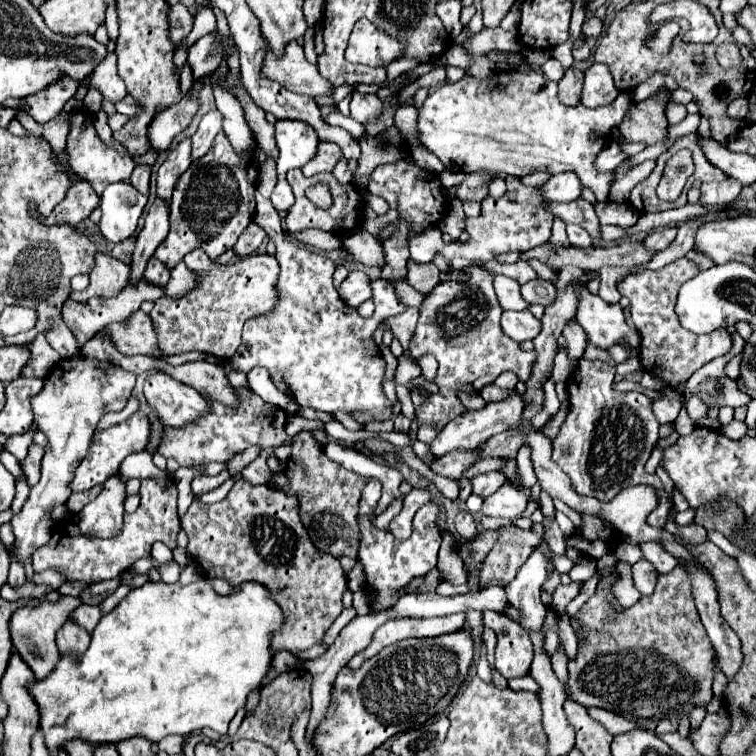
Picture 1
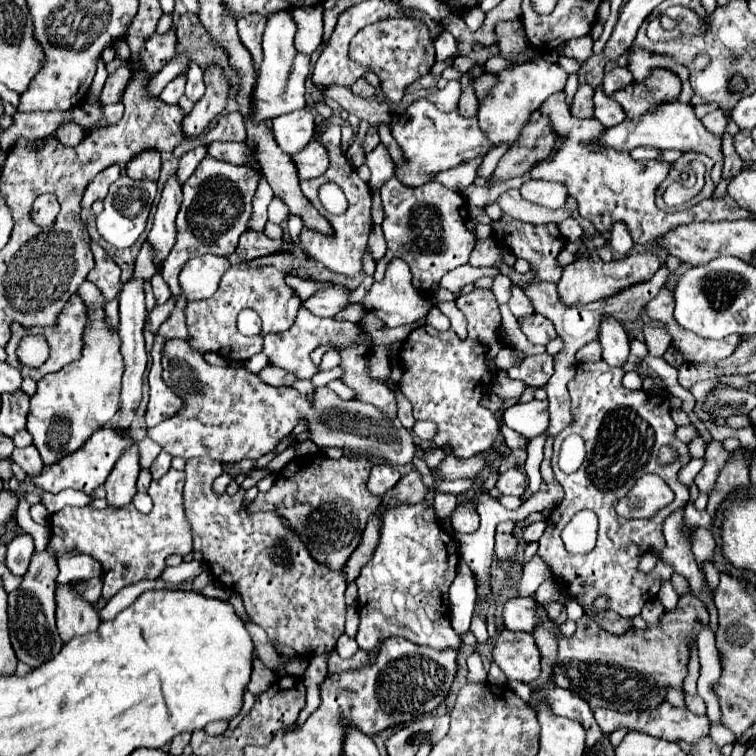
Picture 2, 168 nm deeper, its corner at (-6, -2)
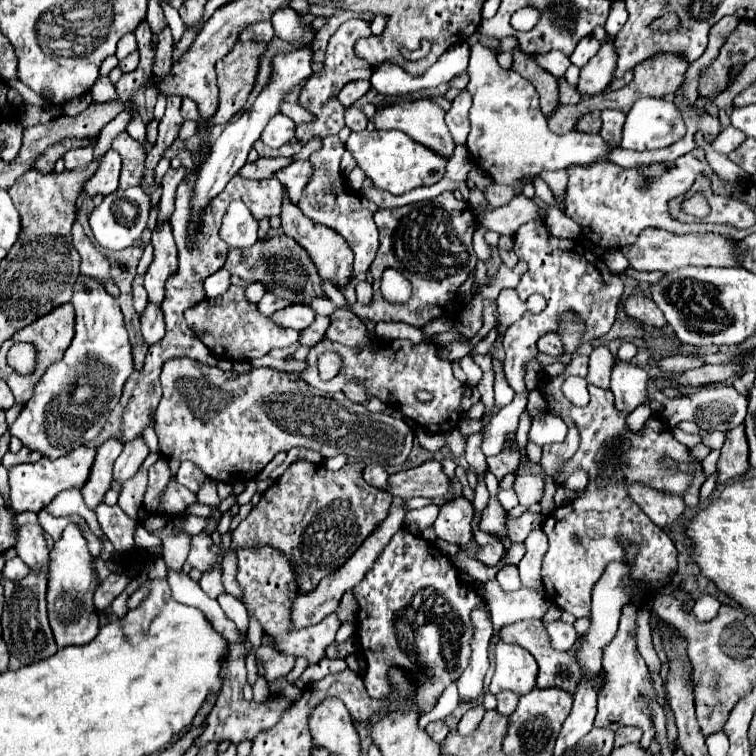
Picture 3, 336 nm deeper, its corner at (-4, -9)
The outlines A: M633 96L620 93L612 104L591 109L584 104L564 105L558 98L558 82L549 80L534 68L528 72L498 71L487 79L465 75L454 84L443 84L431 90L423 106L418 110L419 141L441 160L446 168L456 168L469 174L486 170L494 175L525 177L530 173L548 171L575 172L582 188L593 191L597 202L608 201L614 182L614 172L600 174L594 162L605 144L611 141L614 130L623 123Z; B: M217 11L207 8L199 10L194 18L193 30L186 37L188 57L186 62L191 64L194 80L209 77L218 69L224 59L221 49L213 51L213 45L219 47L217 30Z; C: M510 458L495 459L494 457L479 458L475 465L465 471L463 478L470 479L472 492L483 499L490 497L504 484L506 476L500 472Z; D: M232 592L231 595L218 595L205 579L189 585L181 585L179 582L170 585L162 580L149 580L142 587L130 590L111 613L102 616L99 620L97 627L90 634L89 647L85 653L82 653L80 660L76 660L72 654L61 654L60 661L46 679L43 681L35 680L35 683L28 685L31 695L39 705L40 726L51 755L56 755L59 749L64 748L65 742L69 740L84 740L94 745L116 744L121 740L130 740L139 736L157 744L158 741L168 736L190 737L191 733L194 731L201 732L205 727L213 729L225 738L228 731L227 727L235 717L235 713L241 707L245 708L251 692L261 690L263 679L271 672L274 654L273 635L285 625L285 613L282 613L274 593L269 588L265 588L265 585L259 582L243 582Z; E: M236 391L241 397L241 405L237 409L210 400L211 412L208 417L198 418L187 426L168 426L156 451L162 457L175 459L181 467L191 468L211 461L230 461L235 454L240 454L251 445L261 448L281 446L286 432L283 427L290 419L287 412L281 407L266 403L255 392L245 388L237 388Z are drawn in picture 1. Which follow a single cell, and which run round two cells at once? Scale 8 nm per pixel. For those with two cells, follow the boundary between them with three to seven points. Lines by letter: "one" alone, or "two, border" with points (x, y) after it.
A: one
B: two, border (215, 32), (206, 32), (188, 48)
C: two, border (499, 472), (480, 472), (470, 479)
D: one
E: one

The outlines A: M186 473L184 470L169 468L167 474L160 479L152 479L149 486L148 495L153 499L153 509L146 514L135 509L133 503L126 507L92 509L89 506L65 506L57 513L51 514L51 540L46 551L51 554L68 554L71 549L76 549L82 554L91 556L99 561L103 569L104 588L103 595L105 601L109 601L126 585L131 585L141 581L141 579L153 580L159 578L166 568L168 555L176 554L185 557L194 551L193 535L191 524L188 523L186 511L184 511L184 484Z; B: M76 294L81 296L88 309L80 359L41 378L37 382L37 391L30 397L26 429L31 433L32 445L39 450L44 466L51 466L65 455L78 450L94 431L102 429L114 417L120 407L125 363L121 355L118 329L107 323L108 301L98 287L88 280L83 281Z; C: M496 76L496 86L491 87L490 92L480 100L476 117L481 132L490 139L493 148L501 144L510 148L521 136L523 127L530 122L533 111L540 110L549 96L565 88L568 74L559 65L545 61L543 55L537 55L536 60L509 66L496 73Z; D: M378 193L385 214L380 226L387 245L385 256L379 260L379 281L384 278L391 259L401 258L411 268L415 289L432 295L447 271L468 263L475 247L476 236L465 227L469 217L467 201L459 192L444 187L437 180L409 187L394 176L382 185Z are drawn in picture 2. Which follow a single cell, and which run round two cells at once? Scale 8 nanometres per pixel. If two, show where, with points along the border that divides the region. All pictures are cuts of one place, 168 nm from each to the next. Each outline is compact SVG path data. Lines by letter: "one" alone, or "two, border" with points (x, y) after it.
A: one
B: one
C: one
D: one

